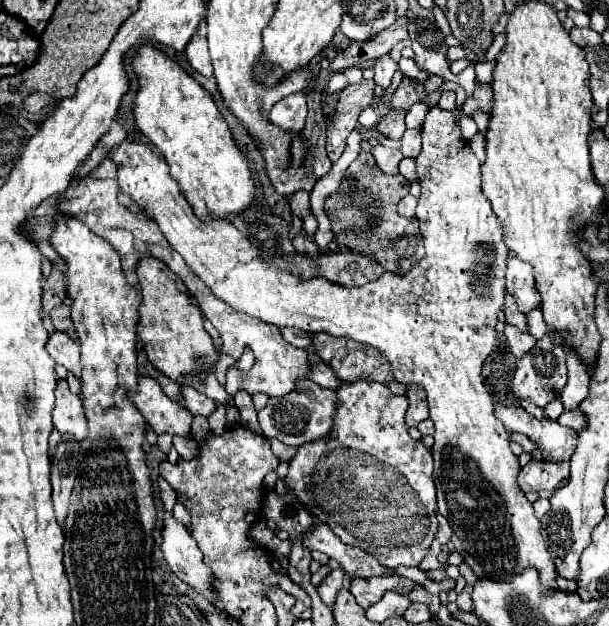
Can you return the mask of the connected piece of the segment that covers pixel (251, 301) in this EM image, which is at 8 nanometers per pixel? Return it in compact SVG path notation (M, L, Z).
M434 107L428 111L426 119L424 119L424 125L422 125L422 151L420 155L416 157L416 173L418 173L418 181L422 185L422 195L420 195L420 201L418 201L418 207L416 207L416 219L420 221L420 235L424 239L424 247L426 247L426 255L404 275L394 275L394 273L384 273L380 279L376 281L370 281L362 287L344 287L344 285L338 285L338 283L332 283L324 277L312 277L312 279L300 279L298 275L292 275L288 271L282 271L278 267L272 267L272 263L266 263L262 257L256 255L256 247L250 243L250 239L240 233L230 221L228 223L204 223L200 219L196 219L192 207L188 205L188 201L184 199L184 195L180 193L176 181L170 177L168 173L168 163L162 155L154 153L148 145L144 143L136 143L136 141L128 141L124 139L116 149L112 149L106 157L110 157L116 167L118 167L118 185L122 189L122 193L126 193L142 211L144 215L148 215L154 223L158 223L160 231L164 233L166 241L170 243L170 247L180 253L186 261L186 265L212 289L212 293L222 299L224 303L228 303L232 309L240 311L240 313L246 313L246 315L252 315L252 317L258 317L262 319L264 323L270 323L270 325L276 325L276 327L298 327L306 333L328 333L332 337L350 337L358 343L368 343L380 351L384 351L384 355L388 357L390 365L392 365L392 373L396 377L398 383L410 387L412 383L418 383L424 387L426 395L428 395L428 405L430 405L430 419L434 421L434 447L432 447L432 455L434 455L434 481L436 481L436 491L438 491L438 509L440 513L452 523L452 529L454 529L454 535L462 541L462 547L464 547L464 559L466 563L472 567L472 571L480 577L480 579L512 579L514 575L518 575L522 569L526 567L536 567L538 573L540 573L540 581L544 581L544 585L554 585L554 579L556 579L556 567L554 567L554 561L550 559L550 553L546 551L546 543L544 543L544 537L540 535L540 521L536 519L534 515L534 509L532 509L532 503L526 499L526 495L522 493L516 477L518 477L518 471L520 471L520 465L518 465L518 457L510 451L510 435L506 433L504 425L494 417L494 403L490 399L490 393L488 389L484 387L482 383L482 377L480 377L480 371L482 371L482 363L484 359L490 355L492 347L494 347L494 341L496 341L496 331L494 331L494 325L496 325L496 313L502 309L502 301L504 301L504 271L506 271L506 257L508 257L508 247L504 245L504 239L502 239L502 231L500 231L500 223L496 219L496 215L492 215L492 207L488 203L488 199L484 197L482 189L480 189L480 161L476 159L476 155L472 153L472 149L468 147L468 143L462 139L460 135L460 127L456 125L454 121L454 113L452 111L444 111L440 107Z

